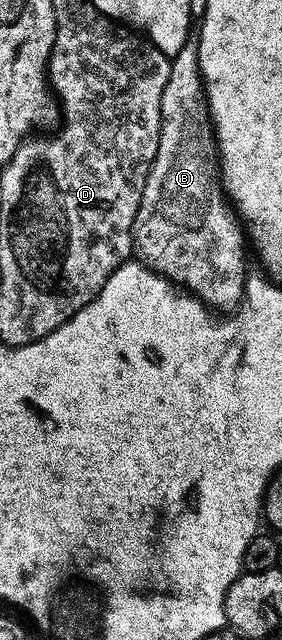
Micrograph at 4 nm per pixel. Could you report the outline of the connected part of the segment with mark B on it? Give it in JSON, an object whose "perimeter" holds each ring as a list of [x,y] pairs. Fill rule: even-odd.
{"perimeter":[[[189,42],[171,59],[173,72],[171,73],[171,81],[167,81],[167,89],[163,89],[163,101],[161,108],[163,109],[163,121],[161,122],[161,140],[159,141],[159,153],[153,162],[151,173],[147,177],[147,189],[143,189],[143,201],[139,205],[139,213],[135,217],[135,229],[133,230],[133,249],[136,258],[145,267],[150,267],[152,271],[156,271],[158,275],[165,276],[170,283],[178,288],[184,289],[186,292],[192,293],[197,297],[205,297],[209,291],[209,286],[214,283],[215,286],[221,287],[224,283],[229,283],[233,279],[233,287],[237,293],[244,292],[247,282],[247,274],[245,275],[245,239],[247,243],[247,235],[241,232],[243,228],[242,220],[239,218],[238,212],[231,206],[230,200],[227,198],[227,192],[221,181],[221,168],[219,166],[217,145],[213,133],[213,125],[209,117],[209,109],[205,98],[205,83],[201,79],[201,66],[199,65],[199,53],[197,52],[197,43]]]}

